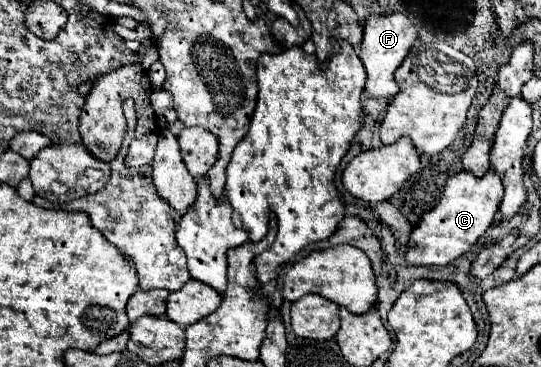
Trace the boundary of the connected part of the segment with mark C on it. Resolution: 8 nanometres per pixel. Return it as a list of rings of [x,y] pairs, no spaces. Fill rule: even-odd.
[[[464,170],[454,174],[444,186],[440,204],[434,210],[426,212],[410,232],[410,240],[406,244],[406,254],[404,254],[406,264],[446,266],[458,260],[460,256],[464,256],[466,252],[470,252],[470,248],[492,224],[502,194],[504,194],[504,186],[494,172],[486,172],[482,178],[476,178],[474,174],[468,174]]]

